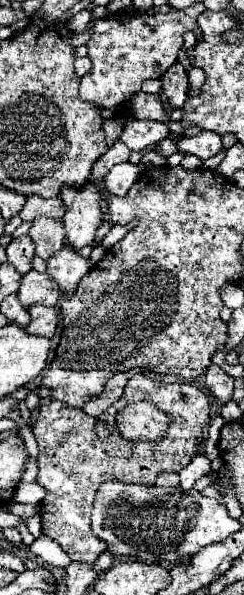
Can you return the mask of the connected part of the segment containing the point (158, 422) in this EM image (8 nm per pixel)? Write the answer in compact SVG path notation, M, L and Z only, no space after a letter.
M138 402L138 404L126 406L122 414L116 416L116 422L122 438L130 442L156 440L164 436L168 428L166 414L156 410L150 402Z

